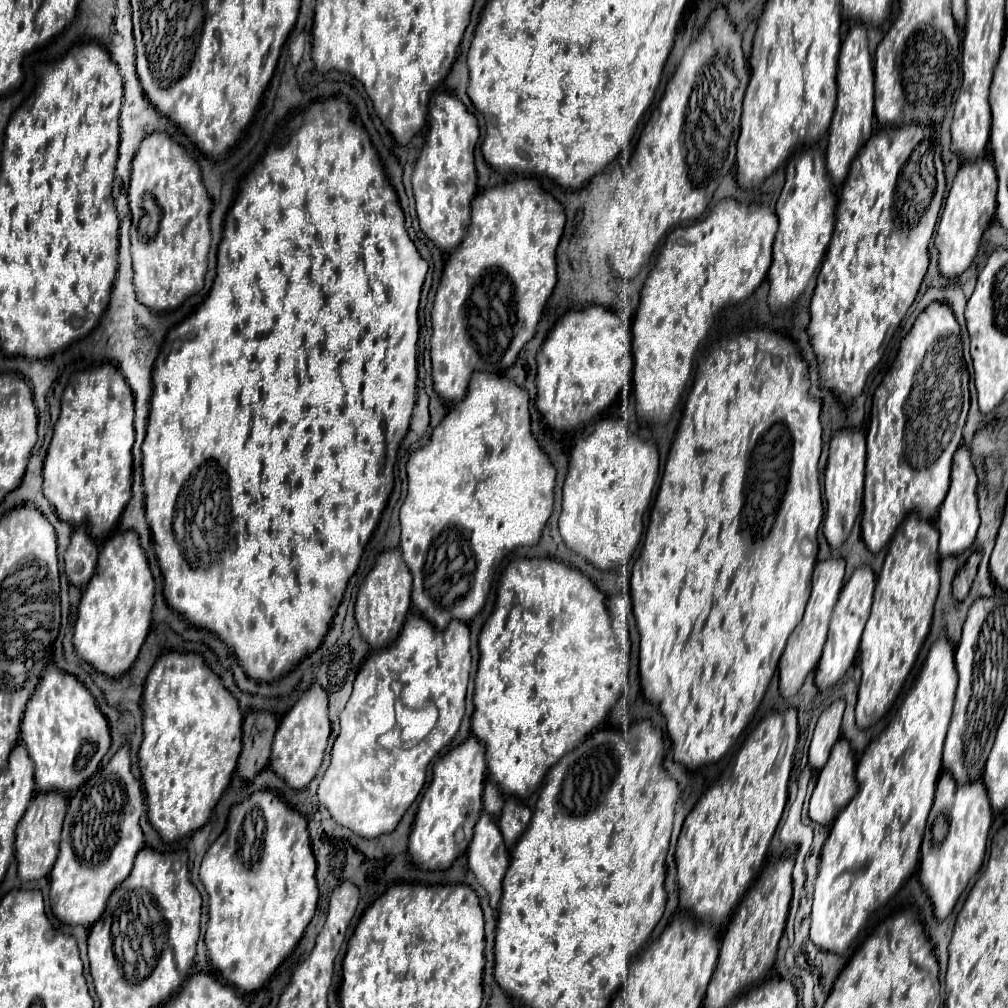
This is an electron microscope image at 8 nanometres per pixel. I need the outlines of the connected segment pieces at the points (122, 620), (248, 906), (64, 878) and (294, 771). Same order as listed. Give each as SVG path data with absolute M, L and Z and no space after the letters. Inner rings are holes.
M134 530L114 532L102 544L92 580L82 592L78 620L74 628L74 646L80 658L90 662L106 676L124 674L144 644L152 622L154 578L148 568L144 550Z
M258 790L230 808L224 832L202 858L200 880L210 896L206 928L210 962L232 986L244 992L262 988L296 948L318 902L314 872L306 818L272 790Z
M124 742L120 750L110 758L110 762L102 766L94 776L90 776L90 780L86 780L82 788L78 788L68 800L68 814L60 836L60 854L50 872L50 908L60 922L72 926L82 924L90 928L102 916L112 890L128 878L138 850L144 848L144 834L140 828L142 810L144 792L130 772L130 754L128 744Z
M310 684L310 688L298 698L298 702L288 710L288 714L278 724L270 754L270 768L280 778L284 778L286 784L294 790L308 786L308 782L316 776L322 764L328 738L330 738L330 720L328 720L326 692L322 692L318 684Z

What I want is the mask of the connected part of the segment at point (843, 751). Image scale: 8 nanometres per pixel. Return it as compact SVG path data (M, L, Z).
M840 738L818 774L816 788L810 798L810 820L818 824L832 824L836 814L856 794L856 756L846 738Z

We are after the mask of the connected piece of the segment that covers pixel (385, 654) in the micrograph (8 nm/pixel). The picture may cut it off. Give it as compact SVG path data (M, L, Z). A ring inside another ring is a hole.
M412 612L394 644L370 654L370 660L358 670L352 696L340 714L340 734L318 788L318 800L340 826L362 838L378 838L396 828L420 794L430 760L460 728L468 676L470 630L460 620L452 620L450 628L438 632L426 618ZM378 750L384 754L376 754Z

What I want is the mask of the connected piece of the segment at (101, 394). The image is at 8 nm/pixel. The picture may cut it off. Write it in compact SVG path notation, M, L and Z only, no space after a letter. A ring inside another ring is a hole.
M100 364L82 370L70 378L62 394L60 418L54 426L54 436L44 460L44 496L56 508L60 520L80 526L86 524L94 538L106 536L120 518L130 500L132 486L132 444L134 444L134 396L120 368Z

